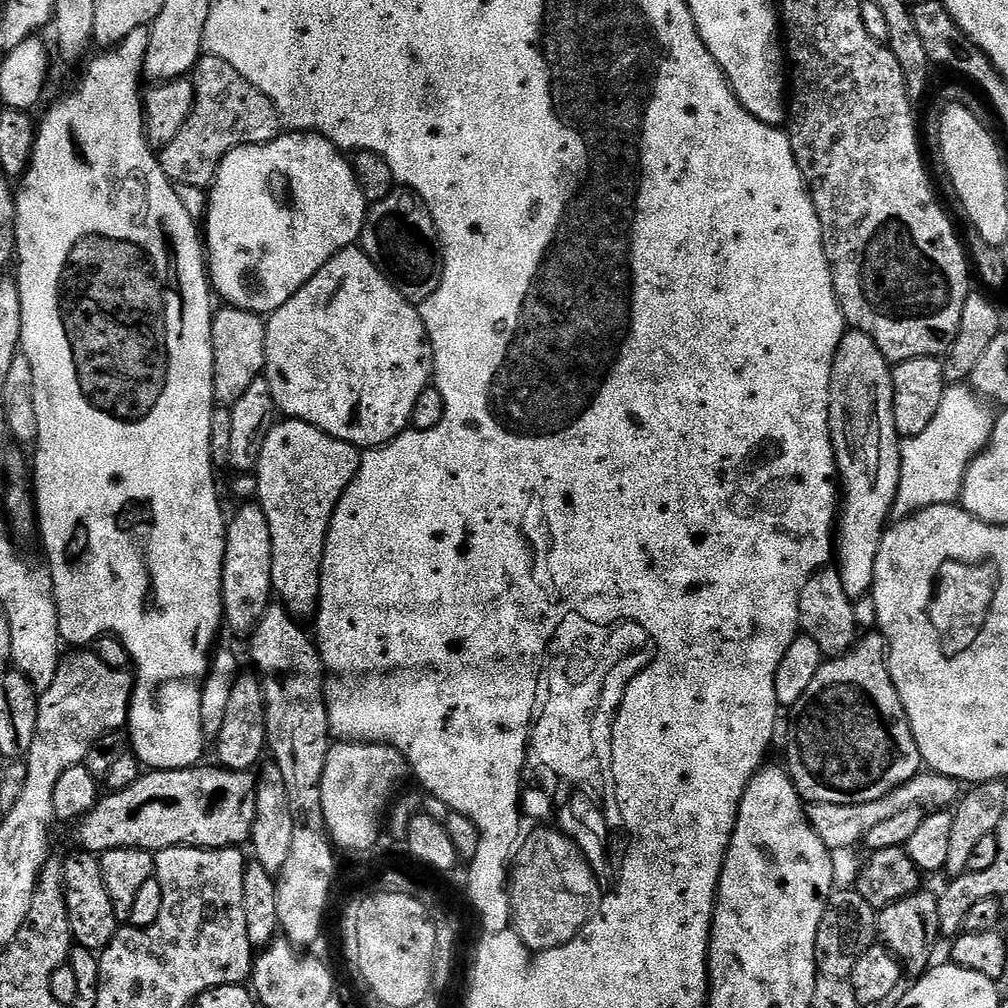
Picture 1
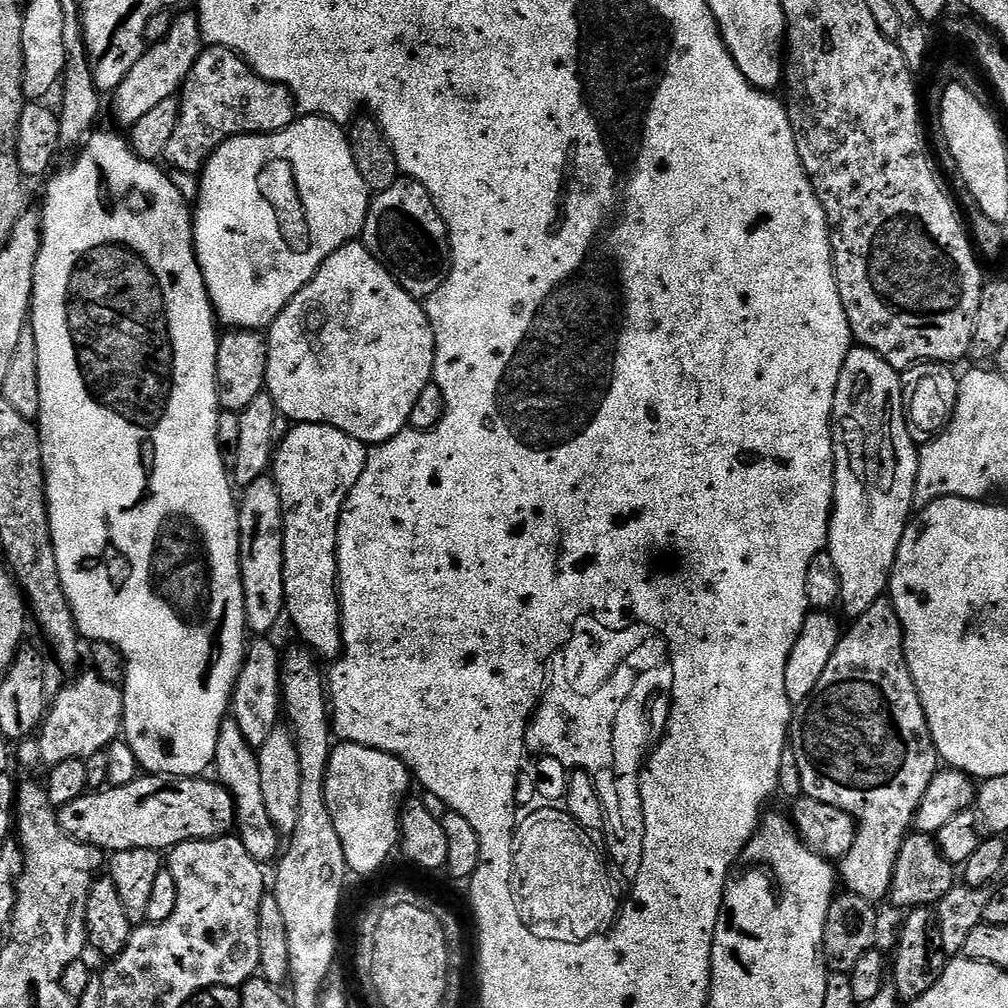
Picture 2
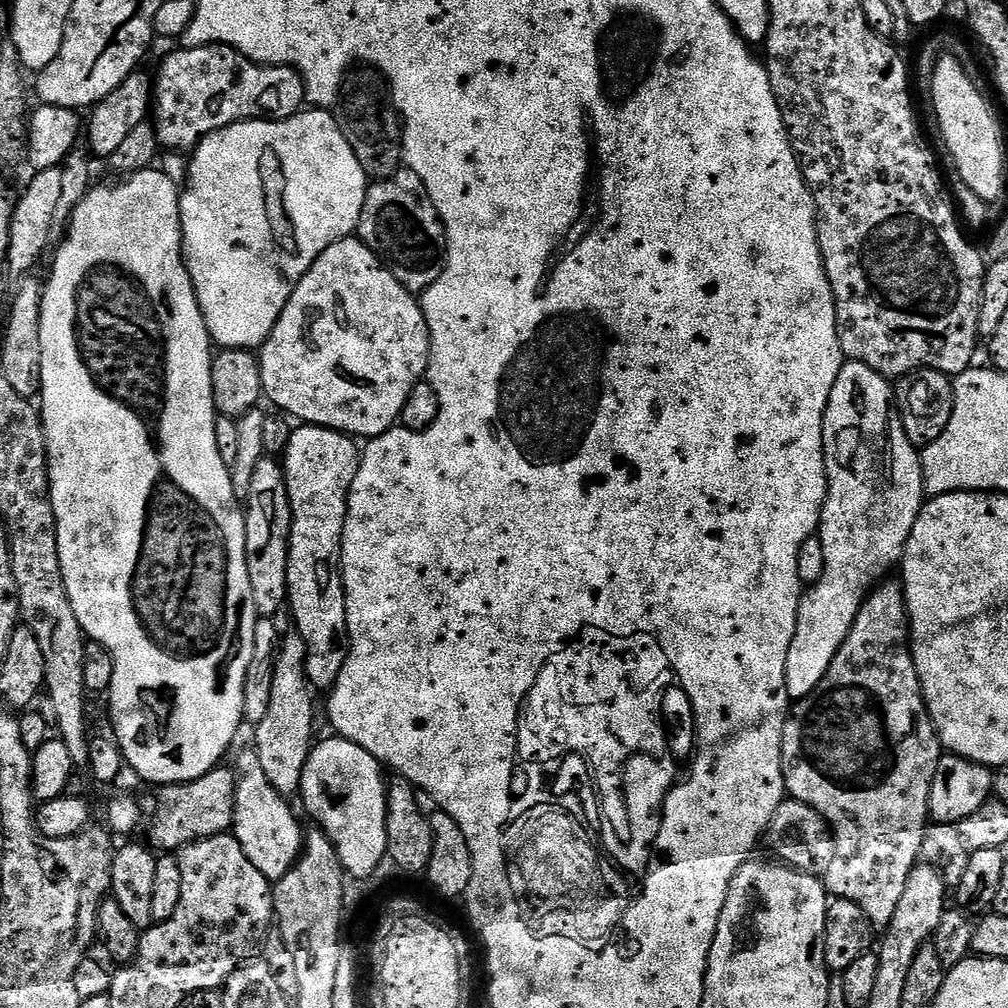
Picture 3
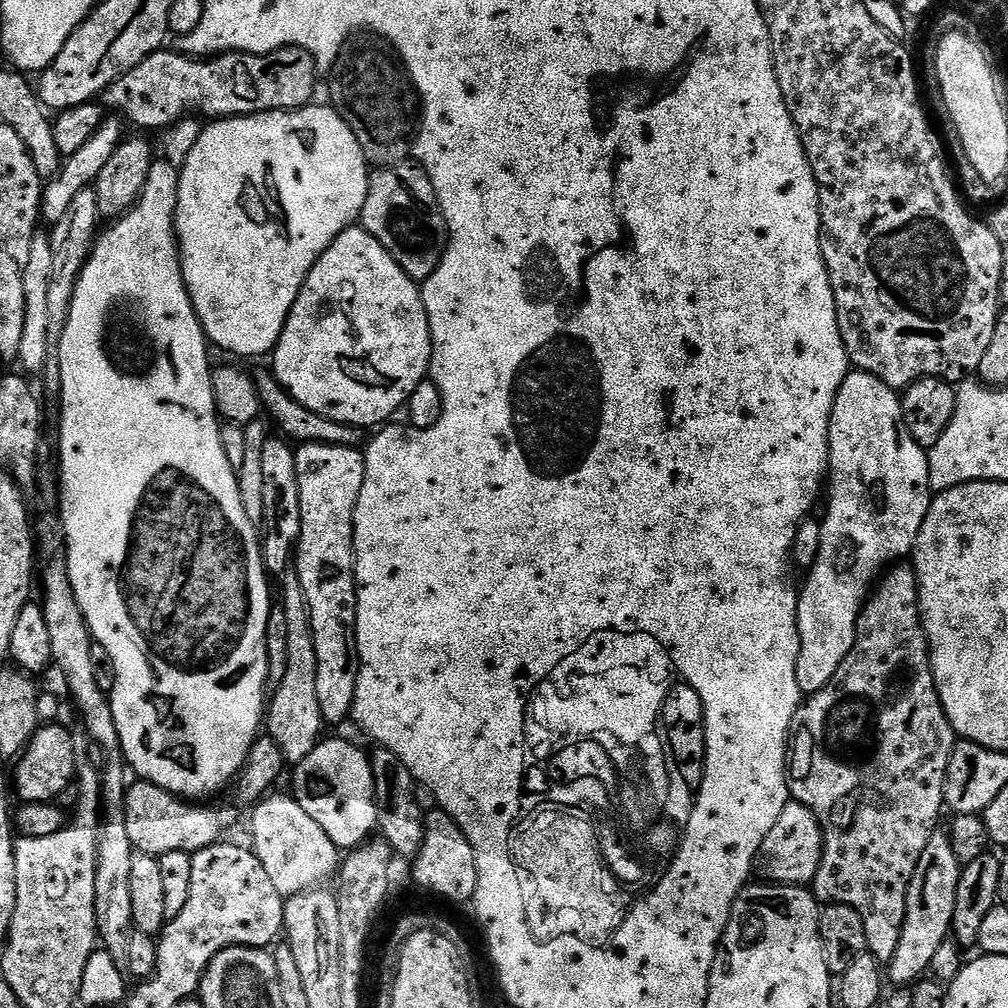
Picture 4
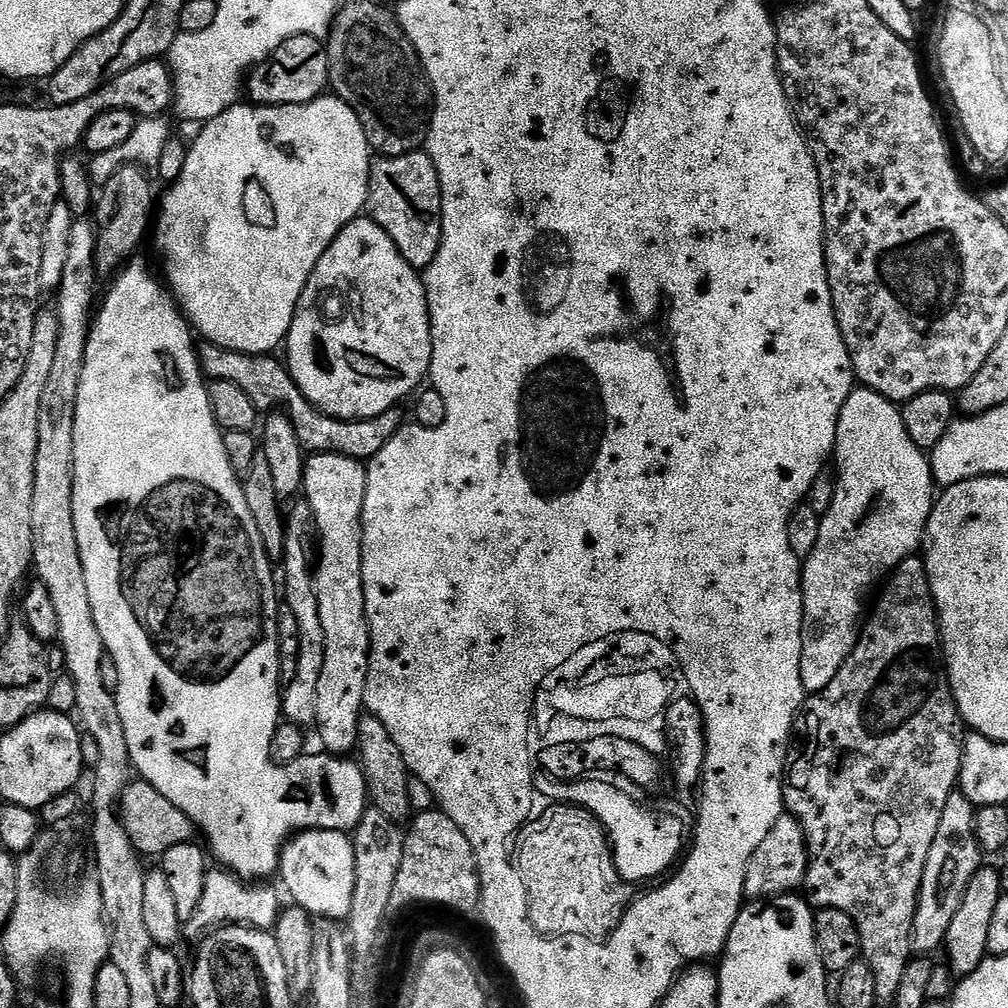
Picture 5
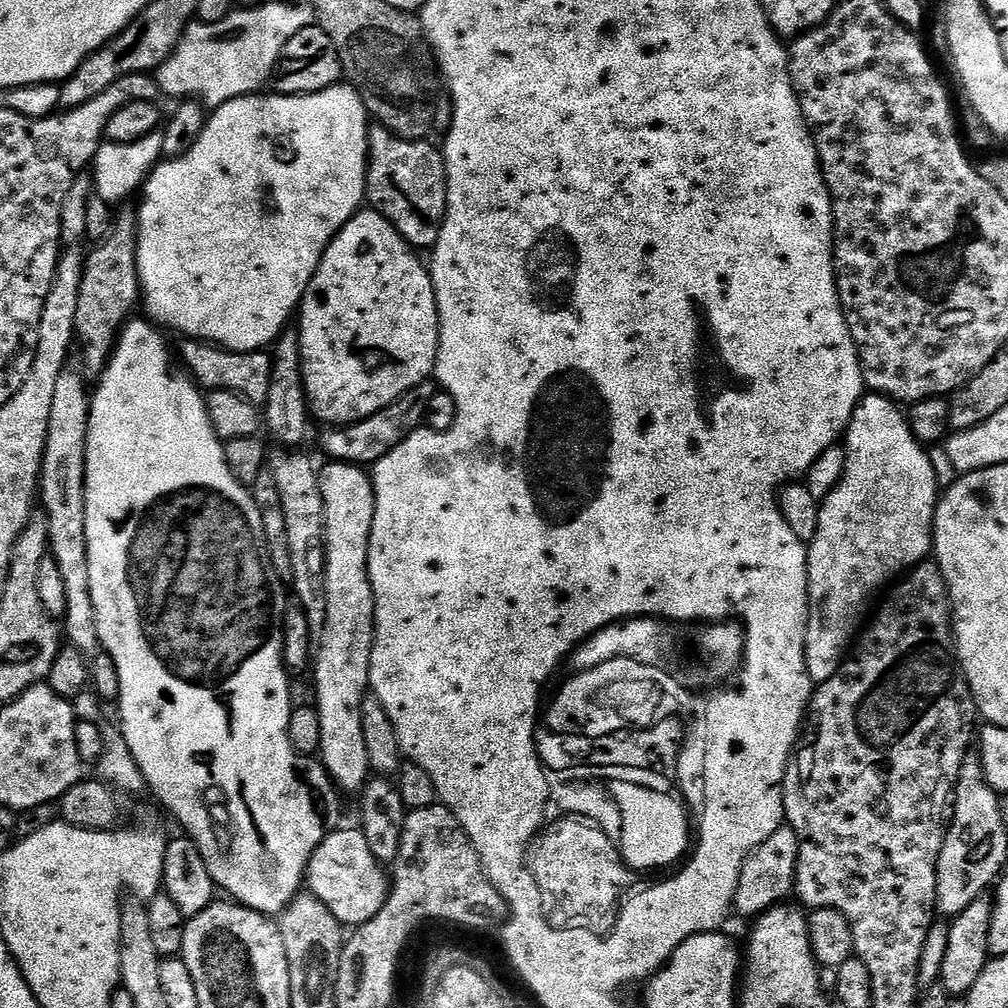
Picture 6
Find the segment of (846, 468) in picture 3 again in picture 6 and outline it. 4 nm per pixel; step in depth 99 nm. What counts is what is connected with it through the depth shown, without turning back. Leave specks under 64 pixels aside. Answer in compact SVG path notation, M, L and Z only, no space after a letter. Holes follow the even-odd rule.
M875 394L865 395L864 399L861 400L860 405L854 410L852 415L852 420L848 423L848 430L844 433L842 437L842 448L844 444L844 473L840 476L840 481L836 484L836 489L829 494L828 497L823 497L822 503L820 504L820 513L818 514L818 530L814 534L814 538L807 545L808 549L808 625L806 626L806 634L804 635L804 662L806 664L806 670L808 671L808 677L812 679L813 685L819 686L825 684L837 670L839 670L842 661L845 659L846 653L849 651L850 645L857 639L858 633L861 631L862 623L860 624L860 619L864 616L864 611L868 608L868 599L883 586L887 580L895 581L897 577L901 574L907 573L909 570L916 567L918 564L923 564L929 559L931 550L932 550L932 520L936 516L936 502L938 499L938 488L936 492L936 468L932 465L932 460L927 456L925 445L920 444L914 438L914 434L910 430L908 425L908 417L905 413L893 401L889 400L886 396L878 396Z

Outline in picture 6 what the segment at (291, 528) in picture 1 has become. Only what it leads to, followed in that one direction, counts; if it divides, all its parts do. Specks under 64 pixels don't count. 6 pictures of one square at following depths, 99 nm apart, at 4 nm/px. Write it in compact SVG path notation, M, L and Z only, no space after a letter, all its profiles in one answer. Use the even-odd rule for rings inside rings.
M335 462L325 465L318 472L324 507L324 629L320 638L318 634L318 647L314 652L314 707L320 727L318 760L324 765L328 779L341 793L356 794L370 779L366 744L362 742L360 703L369 691L368 671L374 634L374 602L368 582L368 542L376 503L372 477L363 467Z

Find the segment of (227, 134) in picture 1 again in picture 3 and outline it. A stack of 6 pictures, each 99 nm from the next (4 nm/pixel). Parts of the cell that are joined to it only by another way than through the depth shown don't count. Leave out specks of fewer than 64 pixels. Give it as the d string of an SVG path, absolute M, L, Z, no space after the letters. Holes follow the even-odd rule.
M228 44L177 48L154 76L154 127L161 149L188 154L211 132L241 120L284 120L305 107L304 79L294 68L258 64Z

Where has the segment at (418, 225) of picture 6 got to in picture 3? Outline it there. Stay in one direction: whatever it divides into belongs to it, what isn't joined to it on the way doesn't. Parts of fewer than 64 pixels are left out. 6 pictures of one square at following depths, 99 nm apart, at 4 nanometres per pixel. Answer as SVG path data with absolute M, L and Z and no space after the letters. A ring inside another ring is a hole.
M407 170L369 187L358 229L359 239L388 265L394 278L413 294L422 294L448 267L448 239L438 210L418 174Z

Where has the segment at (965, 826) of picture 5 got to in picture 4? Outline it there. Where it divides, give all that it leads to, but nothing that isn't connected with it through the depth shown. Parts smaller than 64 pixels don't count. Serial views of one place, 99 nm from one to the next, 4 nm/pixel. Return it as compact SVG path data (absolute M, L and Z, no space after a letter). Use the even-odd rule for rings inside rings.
M937 830L930 838L926 850L922 850L922 858L918 858L918 866L906 894L902 938L898 938L898 950L894 950L894 958L886 964L886 976L891 983L892 980L896 983L893 985L915 985L929 971L930 961L934 959L938 946L949 939L954 918L954 898L958 894L961 871L962 863L955 856L949 837Z

